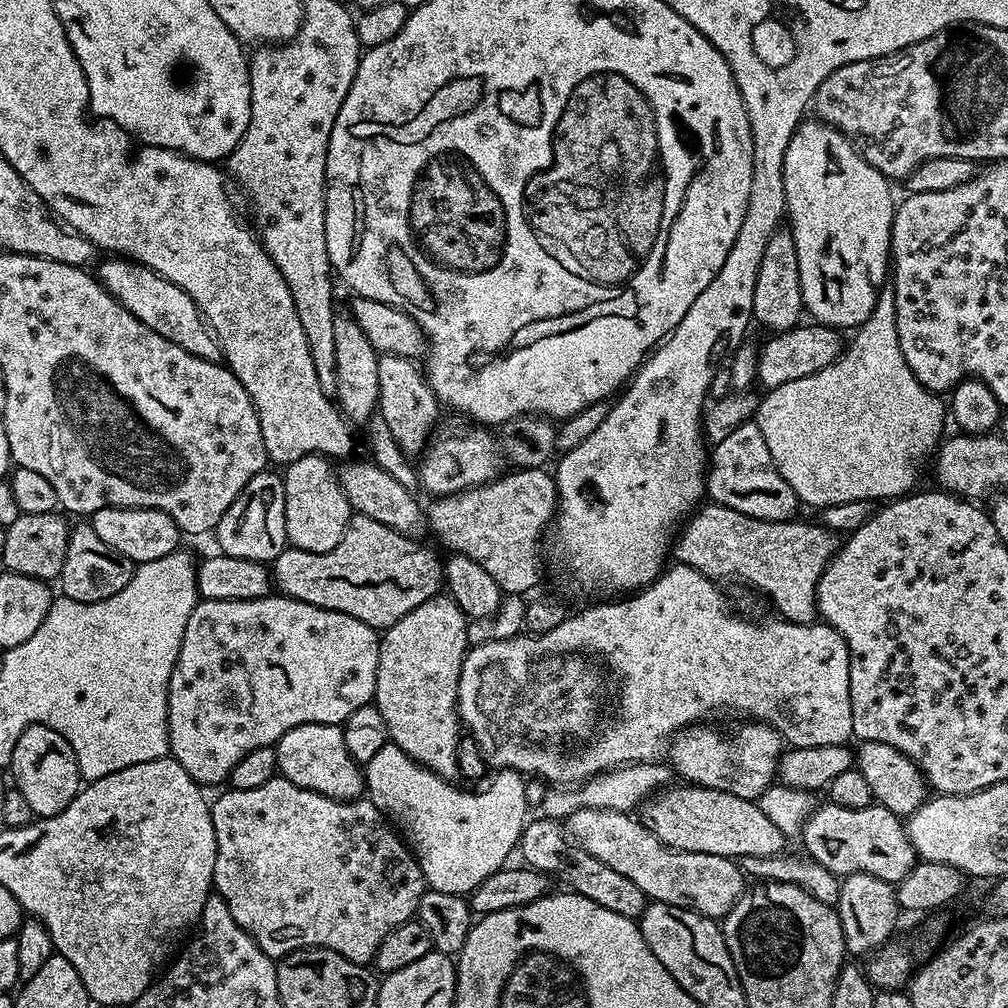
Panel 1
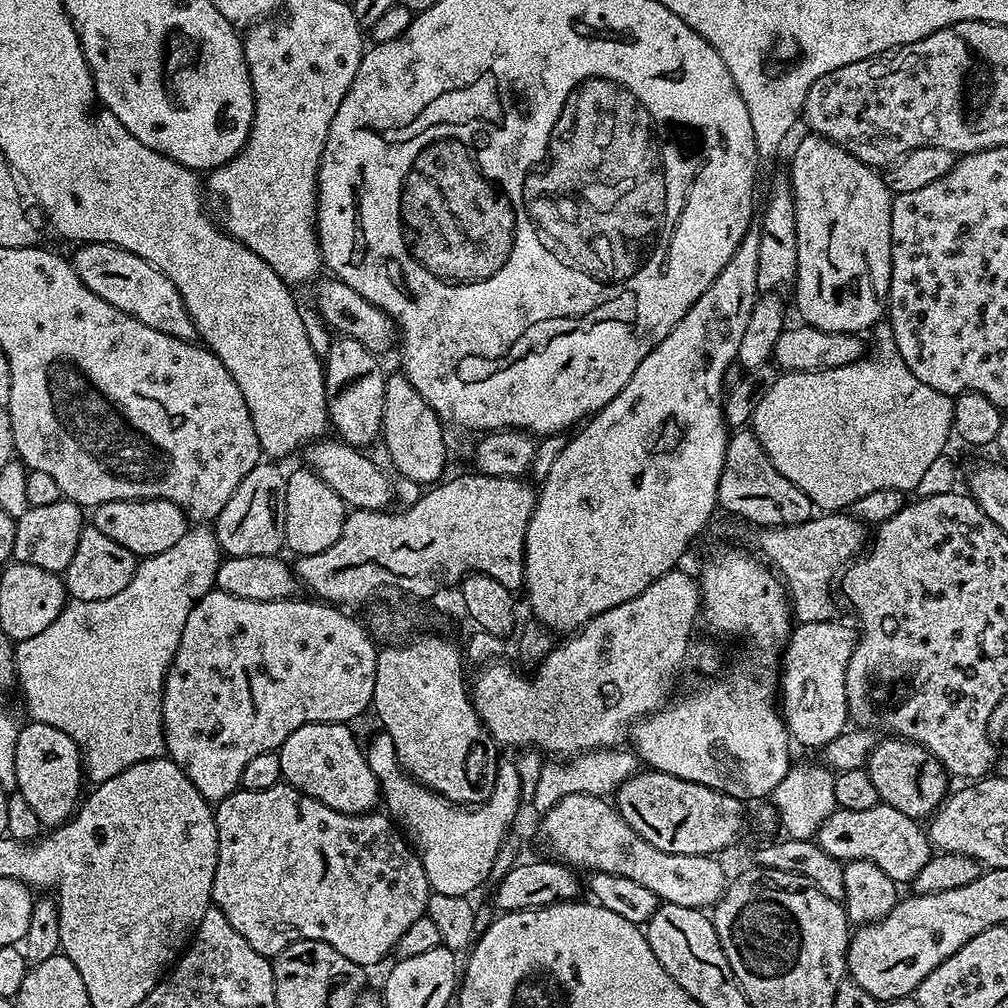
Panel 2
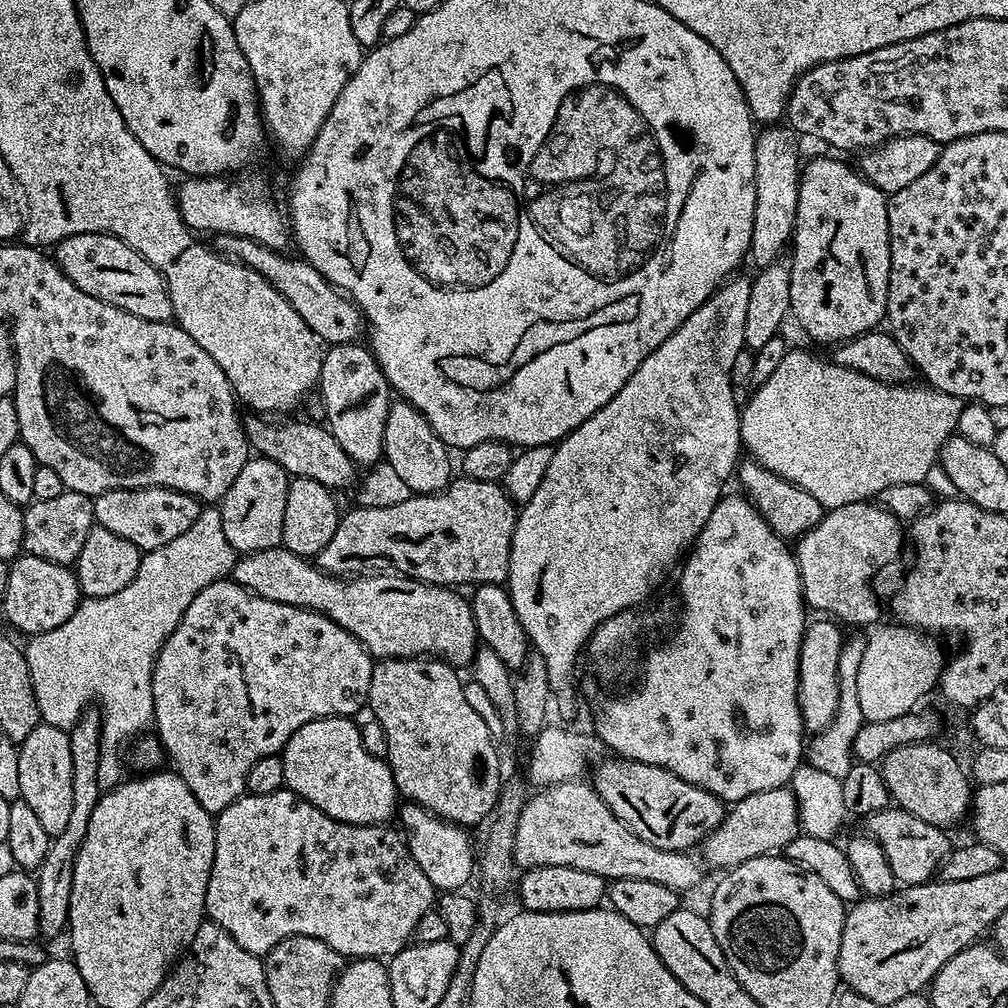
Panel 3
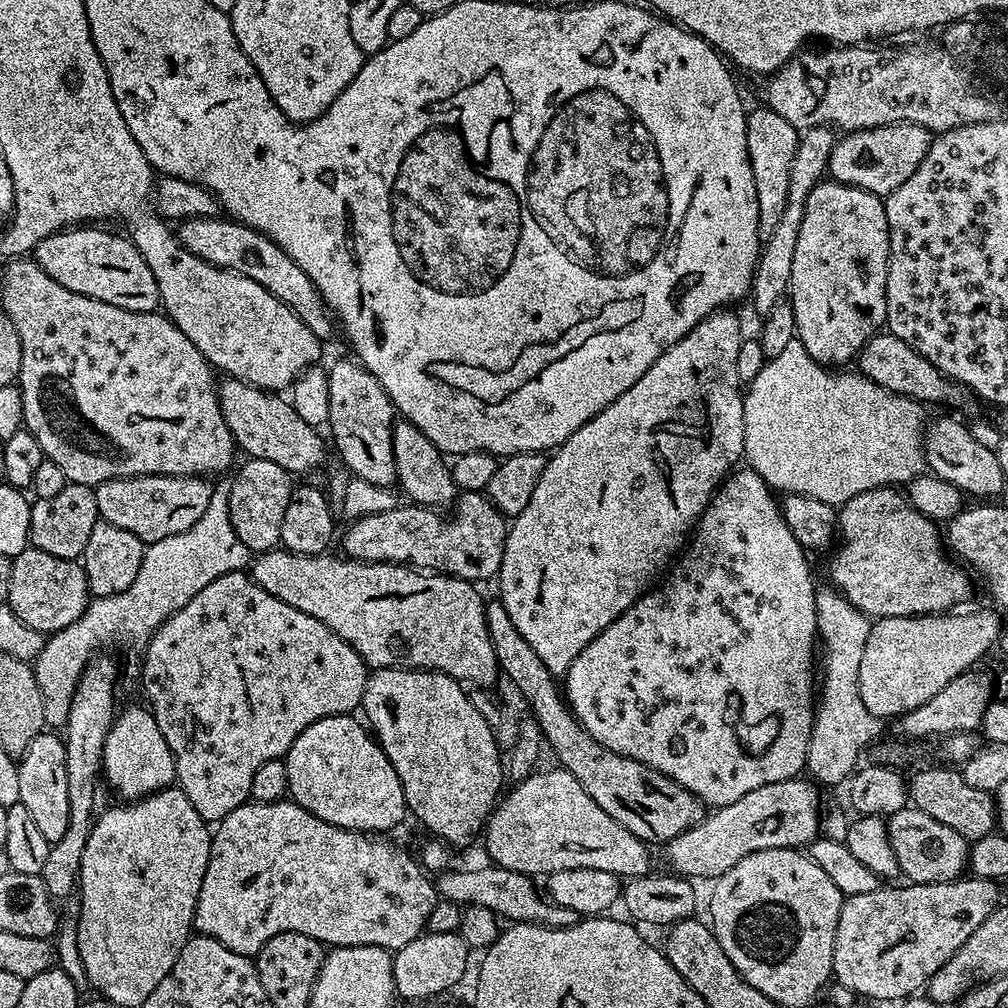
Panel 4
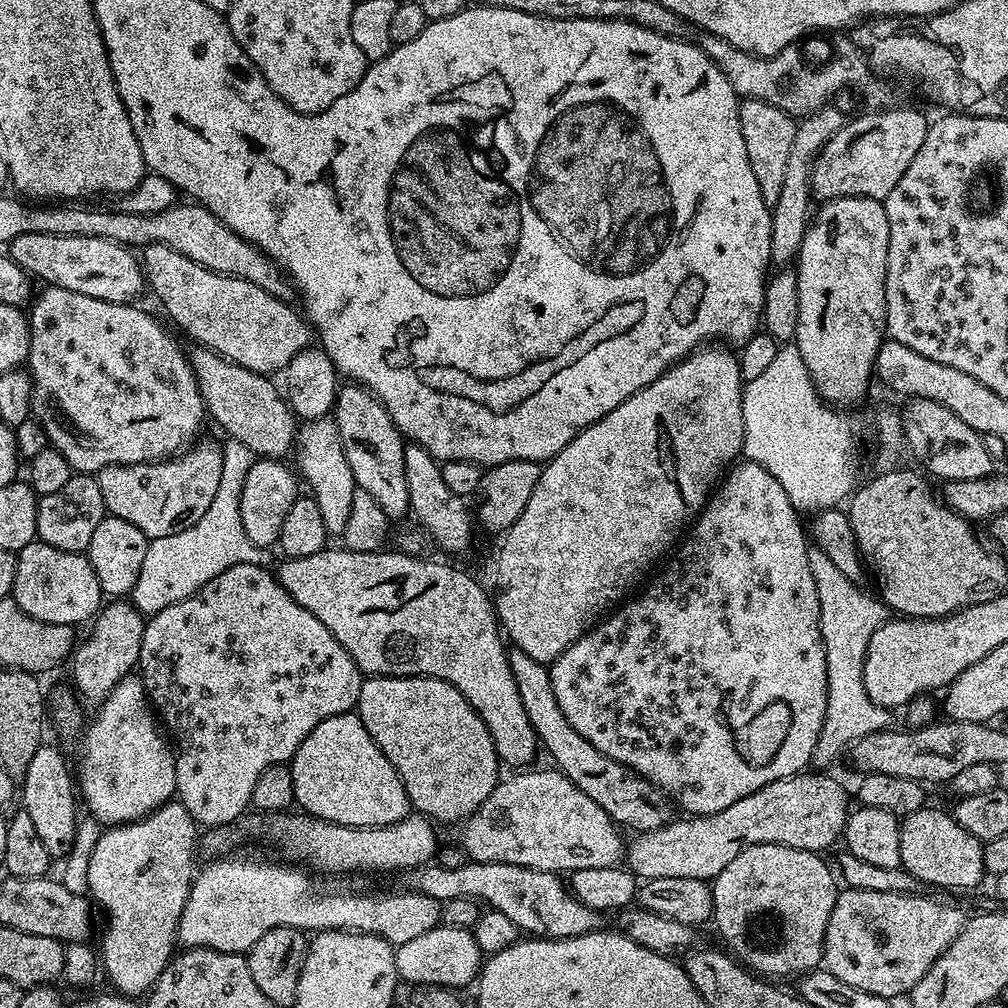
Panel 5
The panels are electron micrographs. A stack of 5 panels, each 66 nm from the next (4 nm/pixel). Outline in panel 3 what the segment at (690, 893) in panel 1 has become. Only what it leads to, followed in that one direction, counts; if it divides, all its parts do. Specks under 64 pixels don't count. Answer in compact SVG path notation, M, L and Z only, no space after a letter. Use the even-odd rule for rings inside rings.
M583 779L567 780L529 795L514 834L514 858L521 869L574 866L574 870L590 870L590 874L603 876L608 882L646 878L646 882L670 886L681 894L687 894L700 880L701 865L690 857L688 852L658 850L658 846L642 842Z

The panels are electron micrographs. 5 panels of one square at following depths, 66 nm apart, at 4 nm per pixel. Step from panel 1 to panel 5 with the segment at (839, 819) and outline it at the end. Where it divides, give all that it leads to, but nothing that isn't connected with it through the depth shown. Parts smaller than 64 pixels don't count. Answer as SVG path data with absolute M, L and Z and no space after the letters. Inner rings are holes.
M925 806L900 820L900 867L921 885L976 888L986 880L984 844L964 829L951 811Z

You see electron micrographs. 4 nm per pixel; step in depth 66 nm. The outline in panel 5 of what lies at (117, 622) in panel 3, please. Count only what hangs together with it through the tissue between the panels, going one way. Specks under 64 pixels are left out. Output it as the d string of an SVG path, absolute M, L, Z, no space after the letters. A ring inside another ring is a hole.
M225 439L222 444L224 453L222 454L222 479L218 481L218 490L214 493L214 498L210 501L210 506L206 509L206 514L194 522L186 530L178 534L170 534L166 538L154 538L149 540L146 558L142 561L142 574L138 574L138 582L133 586L130 599L136 605L139 612L151 614L166 610L166 606L174 606L174 602L182 602L190 598L210 578L218 578L222 570L230 570L230 566L239 564L263 564L271 565L272 552L266 548L254 546L242 526L242 486L246 486L246 474L250 474L252 464L256 463L258 457L250 450L250 446L244 445L237 440Z

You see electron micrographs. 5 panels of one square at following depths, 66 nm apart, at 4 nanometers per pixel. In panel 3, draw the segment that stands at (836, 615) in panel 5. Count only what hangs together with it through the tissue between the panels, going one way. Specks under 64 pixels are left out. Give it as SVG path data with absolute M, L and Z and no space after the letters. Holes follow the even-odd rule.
M858 636L845 639L844 649L838 658L838 686L840 697L838 698L838 710L834 718L825 726L821 732L815 733L806 744L806 763L814 766L814 770L822 770L833 778L843 780L844 775L852 769L854 757L852 754L852 743L858 738L858 730L866 723L862 709L858 706L857 675L858 666L861 665L865 637Z

